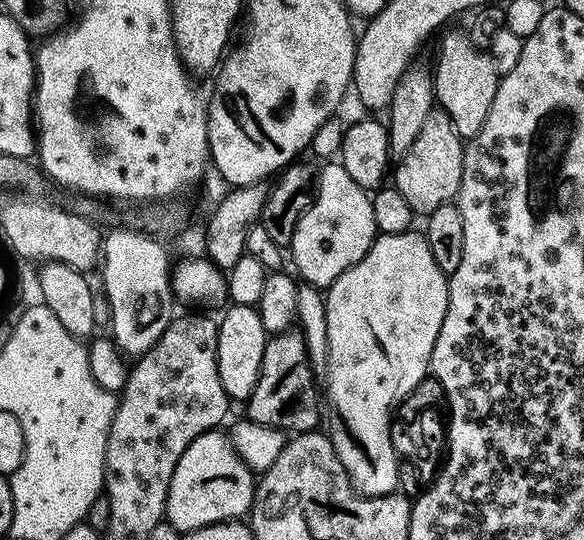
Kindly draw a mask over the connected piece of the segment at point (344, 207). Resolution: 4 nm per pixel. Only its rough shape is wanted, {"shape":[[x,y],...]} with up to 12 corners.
{"shape":[[339,161],[319,168],[292,229],[303,282],[327,289],[378,234],[372,197]]}

